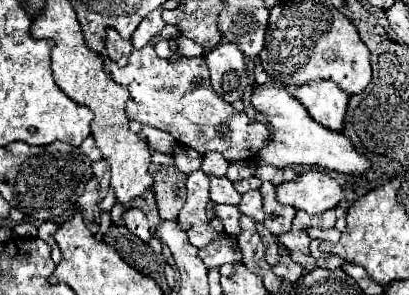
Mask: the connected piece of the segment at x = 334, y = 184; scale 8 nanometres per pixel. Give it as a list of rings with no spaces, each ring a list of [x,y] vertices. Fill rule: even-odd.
[[[305,172],[291,182],[277,186],[277,200],[309,214],[335,208],[345,198],[341,184],[325,172]]]

